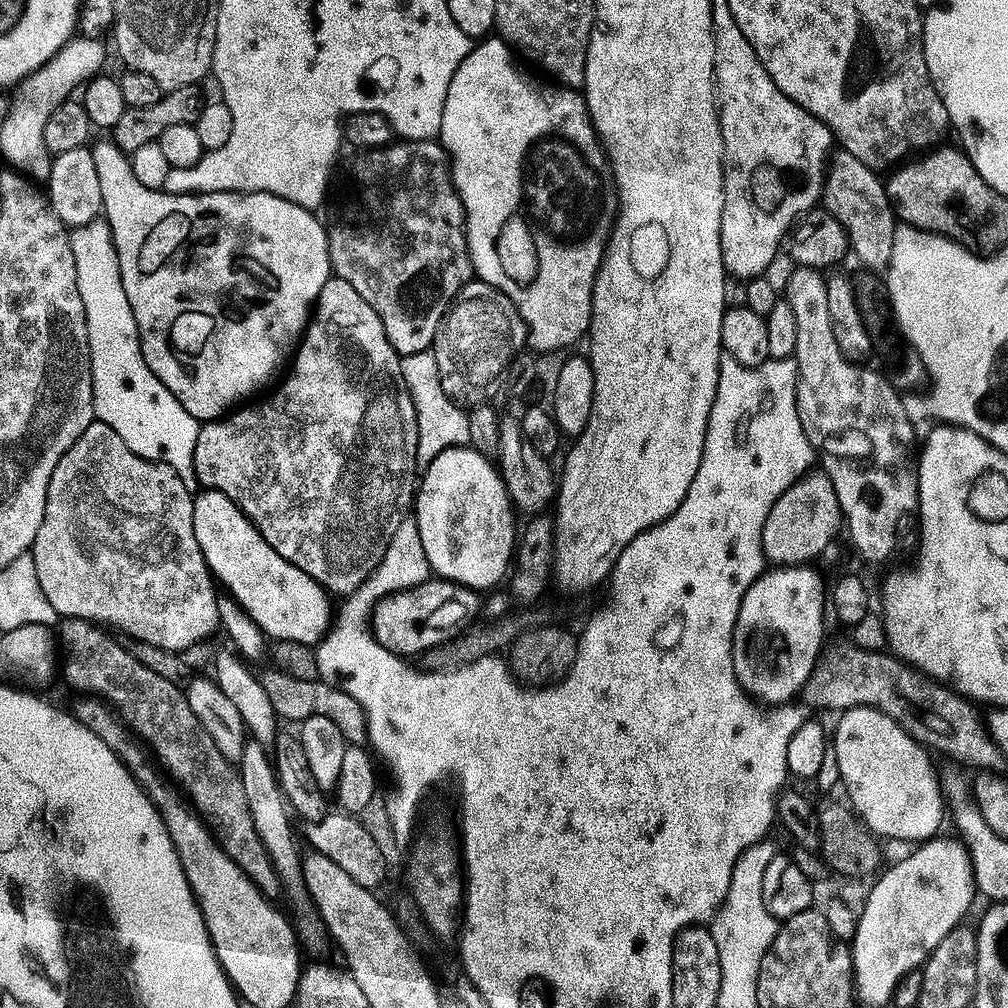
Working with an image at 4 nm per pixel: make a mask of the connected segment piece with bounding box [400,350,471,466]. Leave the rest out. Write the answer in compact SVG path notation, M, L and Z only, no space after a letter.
M432 350L414 354L401 359L402 378L410 390L414 410L418 414L418 461L427 466L451 448L462 448L470 445L469 413L461 405L454 403L442 390L442 378L438 374L438 358Z

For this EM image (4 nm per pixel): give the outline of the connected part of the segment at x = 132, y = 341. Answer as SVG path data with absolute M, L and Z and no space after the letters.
M98 219L75 229L71 238L74 266L78 266L78 291L82 293L90 330L96 420L110 426L134 454L170 466L188 488L195 489L198 481L194 450L202 424L186 412L178 398L146 366L134 310L130 310L130 298L126 298L122 286L120 256L116 253L112 228Z

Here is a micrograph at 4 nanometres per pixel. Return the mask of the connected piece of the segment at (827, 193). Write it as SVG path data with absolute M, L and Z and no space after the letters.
M839 151L825 179L822 204L846 230L851 251L865 267L863 269L872 274L885 273L893 258L898 221L883 179L849 152Z

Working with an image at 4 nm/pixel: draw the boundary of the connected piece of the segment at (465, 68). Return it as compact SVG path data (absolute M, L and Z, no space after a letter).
M488 38L477 43L471 54L458 66L454 82L450 82L450 94L446 94L446 110L442 114L442 130L438 137L452 159L452 181L464 207L464 218L468 234L468 249L472 255L472 267L481 281L496 287L498 291L513 300L518 313L525 320L528 328L528 341L531 351L560 352L563 348L572 348L580 339L589 335L592 327L592 299L596 275L604 261L604 249L612 240L616 228L616 218L620 214L620 191L616 188L616 175L612 172L612 163L608 161L607 152L601 148L600 137L588 113L588 103L575 88L553 86L551 83L539 84L532 76L527 76L516 65L517 57L499 38Z

